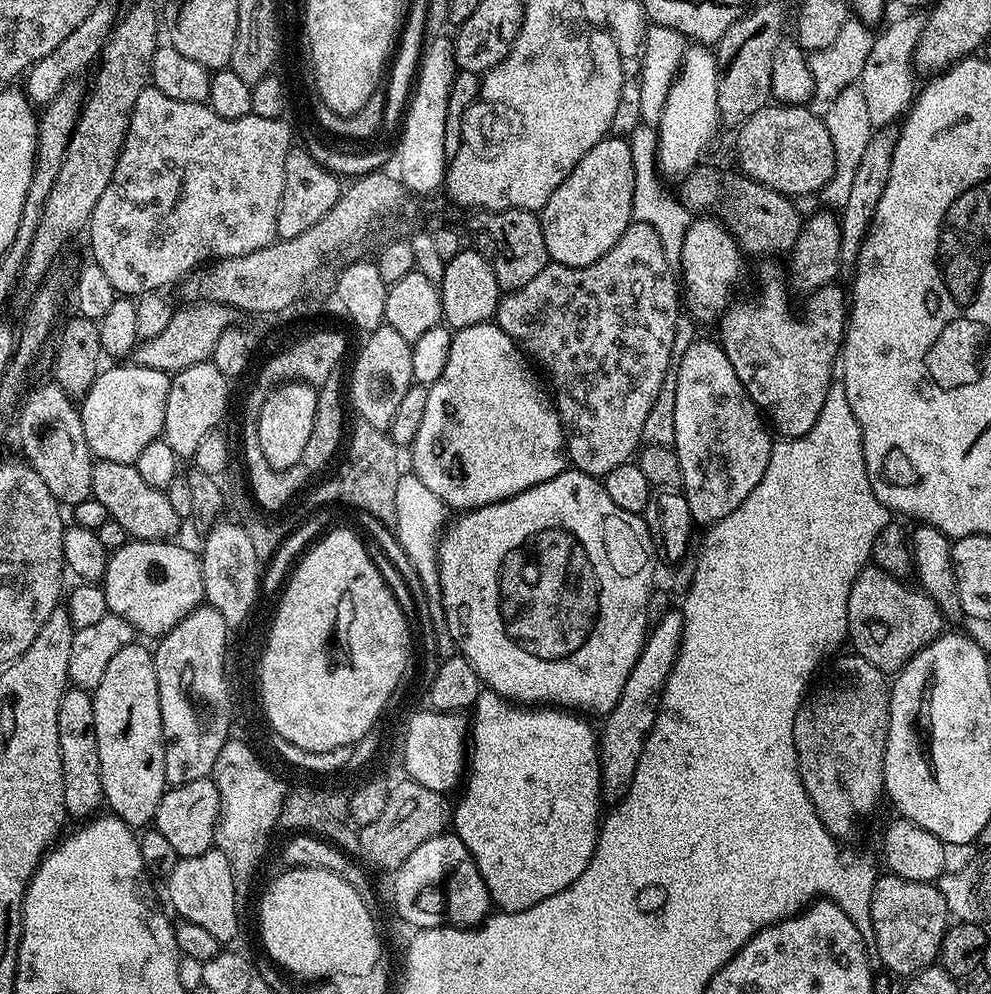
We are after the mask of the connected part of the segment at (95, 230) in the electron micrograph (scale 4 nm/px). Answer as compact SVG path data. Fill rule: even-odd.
M151 86L144 88L142 94L138 94L138 102L134 102L130 126L126 130L126 142L114 166L114 178L110 178L110 186L106 186L102 198L98 198L92 217L86 225L86 237L88 236L89 242L92 243L91 259L98 266L102 266L106 279L114 285L117 294L124 298L139 298L148 292L160 292L167 284L179 285L197 267L195 264L199 260L245 256L254 250L262 250L277 239L278 206L282 202L282 186L286 182L286 154L294 146L292 132L286 121L284 118L275 120L254 115L237 120L218 118L218 114L214 114L214 110L208 107L207 103L178 102L178 98L169 98L168 95L162 94L162 90Z

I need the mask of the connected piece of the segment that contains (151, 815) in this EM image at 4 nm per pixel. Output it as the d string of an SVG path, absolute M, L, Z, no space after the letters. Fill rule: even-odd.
M140 642L127 644L114 658L110 658L110 666L106 666L106 674L102 674L102 682L94 690L92 697L94 702L94 734L98 738L98 762L102 770L102 790L104 791L104 804L109 808L111 815L118 817L122 822L126 822L133 830L143 829L151 825L156 819L158 802L162 802L168 779L166 778L166 762L164 761L164 731L162 730L162 710L160 709L160 699L158 698L158 678L156 677L156 661L153 653L148 652L140 645Z

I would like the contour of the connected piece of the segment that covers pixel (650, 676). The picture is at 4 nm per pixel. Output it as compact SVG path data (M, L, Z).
M673 610L662 618L662 622L651 625L648 639L644 642L644 649L634 662L634 670L630 670L630 678L626 678L626 686L622 686L622 698L614 706L614 710L603 717L602 724L608 732L601 731L598 736L600 746L600 782L605 793L608 792L613 798L619 797L630 786L634 778L634 770L638 766L638 758L642 758L644 743L648 741L648 731L656 721L656 710L660 707L660 693L664 690L664 683L668 680L670 670L676 664L676 655L680 649L680 639L684 629L684 613Z

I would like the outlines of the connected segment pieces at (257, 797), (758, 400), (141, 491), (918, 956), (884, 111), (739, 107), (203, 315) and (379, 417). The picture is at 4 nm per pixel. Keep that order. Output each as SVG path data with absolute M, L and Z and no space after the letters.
M238 741L235 744L228 744L228 747L219 752L215 758L212 767L211 777L215 779L216 785L219 786L219 794L221 800L221 820L216 830L215 847L226 855L227 860L231 864L232 876L238 882L250 879L257 870L268 846L268 839L273 835L270 830L270 824L276 816L280 798L285 798L288 786L276 776L274 776L261 762L263 760L247 742Z
M768 280L760 288L760 300L753 304L733 303L720 317L718 342L723 346L734 374L748 391L748 397L784 438L806 434L822 414L822 402L832 389L838 357L844 343L849 301L846 292L833 282L807 297L808 309L801 320L792 313L789 289L780 280Z
M96 460L92 465L90 486L92 487L91 499L102 502L102 506L106 506L110 519L118 522L118 526L122 526L122 530L126 530L129 537L138 540L167 541L175 537L172 535L182 524L182 517L174 514L174 506L170 506L167 491L147 484L142 474L138 474L135 464Z
M891 874L877 875L870 918L874 918L876 952L894 975L911 978L937 963L944 931L950 927L950 913L946 898L935 883L910 882Z
M904 14L904 17L892 21L881 33L878 32L874 37L870 53L864 62L864 68L858 79L858 87L863 93L864 100L868 107L868 113L873 129L879 130L889 127L896 118L897 120L911 107L911 102L916 92L914 86L914 61L918 38L921 30L924 29L925 19L918 14Z
M768 2L766 4L757 3L748 9L745 18L750 20L748 28L744 30L754 30L750 36L746 36L746 44L740 44L740 52L734 58L734 62L730 66L716 66L716 68L726 68L723 72L728 72L726 78L718 78L718 114L720 115L721 125L733 124L733 126L742 125L752 114L757 113L762 107L769 105L772 100L772 87L770 86L770 70L774 62L774 50L778 45L784 32L784 8L780 4Z
M196 302L192 308L177 307L173 311L170 323L158 334L158 338L150 338L137 343L134 353L135 363L142 368L162 370L175 374L186 370L186 366L194 366L203 360L211 360L214 346L218 346L218 338L227 328L233 327L233 309L227 304L213 304L211 302Z
M381 326L367 333L364 345L352 364L350 399L356 412L378 429L386 430L394 422L394 414L402 403L406 390L413 384L410 354L412 345L398 330Z

